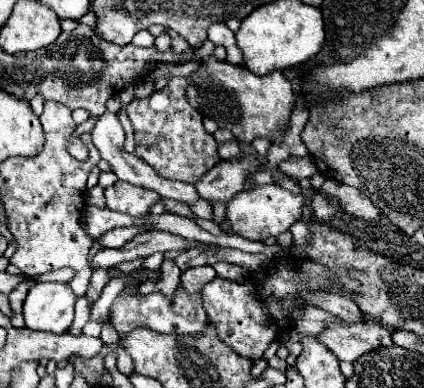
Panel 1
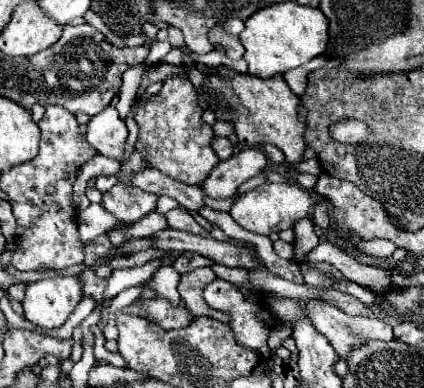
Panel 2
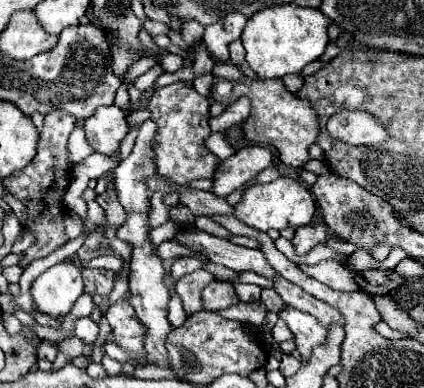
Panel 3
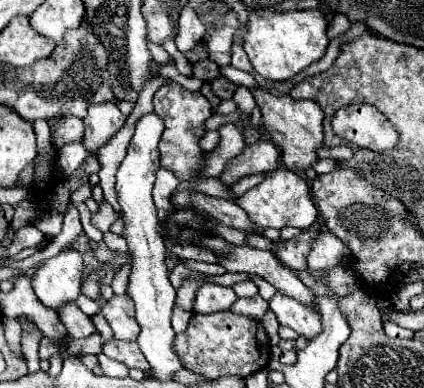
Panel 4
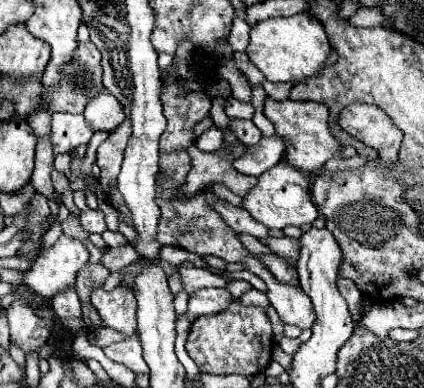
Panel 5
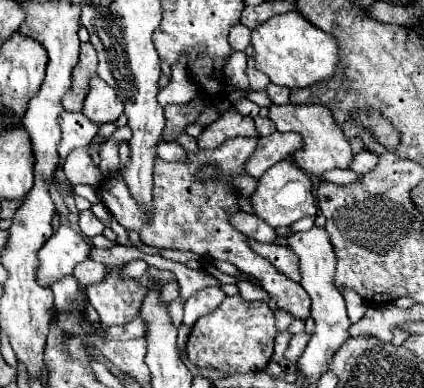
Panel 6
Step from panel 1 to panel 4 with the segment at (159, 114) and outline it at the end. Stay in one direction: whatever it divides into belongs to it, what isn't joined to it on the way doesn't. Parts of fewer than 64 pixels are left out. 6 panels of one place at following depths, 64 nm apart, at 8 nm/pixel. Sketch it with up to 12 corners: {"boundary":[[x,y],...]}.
{"boundary":[[170,82],[156,90],[164,118],[162,166],[190,180],[212,116],[200,92]]}

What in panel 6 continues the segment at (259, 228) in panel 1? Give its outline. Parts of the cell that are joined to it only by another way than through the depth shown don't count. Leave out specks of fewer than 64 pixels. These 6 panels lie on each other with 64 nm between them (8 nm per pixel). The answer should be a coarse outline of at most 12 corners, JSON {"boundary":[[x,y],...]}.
{"boundary":[[292,160],[258,180],[252,206],[272,228],[316,216],[312,180]]}

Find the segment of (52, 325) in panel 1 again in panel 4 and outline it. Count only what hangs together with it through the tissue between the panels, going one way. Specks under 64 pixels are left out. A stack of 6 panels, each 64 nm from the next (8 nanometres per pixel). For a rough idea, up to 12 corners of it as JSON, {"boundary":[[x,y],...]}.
{"boundary":[[60,250],[30,278],[38,300],[54,310],[76,300],[84,254]]}

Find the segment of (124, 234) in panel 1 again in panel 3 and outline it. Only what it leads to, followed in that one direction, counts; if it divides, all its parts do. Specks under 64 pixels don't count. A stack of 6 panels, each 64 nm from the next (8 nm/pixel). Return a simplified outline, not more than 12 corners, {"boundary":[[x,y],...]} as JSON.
{"boundary":[[156,192],[150,226],[156,228],[170,220],[170,208],[164,204],[166,192]]}

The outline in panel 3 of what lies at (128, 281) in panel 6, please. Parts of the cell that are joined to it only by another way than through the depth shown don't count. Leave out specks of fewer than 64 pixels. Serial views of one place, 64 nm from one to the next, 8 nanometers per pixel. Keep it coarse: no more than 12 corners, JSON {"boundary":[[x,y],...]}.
{"boundary":[[126,300],[106,310],[114,340],[148,364],[144,326]]}

